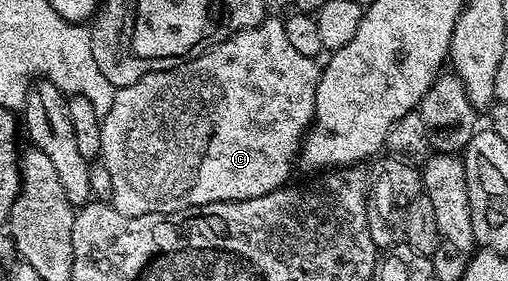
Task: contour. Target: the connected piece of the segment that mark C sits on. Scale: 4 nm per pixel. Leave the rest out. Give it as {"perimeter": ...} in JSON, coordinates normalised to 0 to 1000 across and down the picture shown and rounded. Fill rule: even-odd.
{"perimeter":[[[524,64],[492,107],[465,114],[453,139],[415,160],[407,185],[380,196],[335,249],[297,256],[272,278],[272,292],[256,306],[230,313],[224,335],[224,377],[217,377],[197,448],[201,463],[197,552],[211,601],[217,605],[217,637],[222,651],[217,722],[222,740],[250,769],[313,769],[335,754],[368,754],[382,740],[396,740],[402,726],[508,705],[557,669],[569,651],[567,623],[575,612],[575,580],[593,552],[598,488],[622,420],[622,324],[634,242],[624,203],[594,192],[589,178],[579,178],[571,149],[563,149],[557,68],[535,68]]]}

